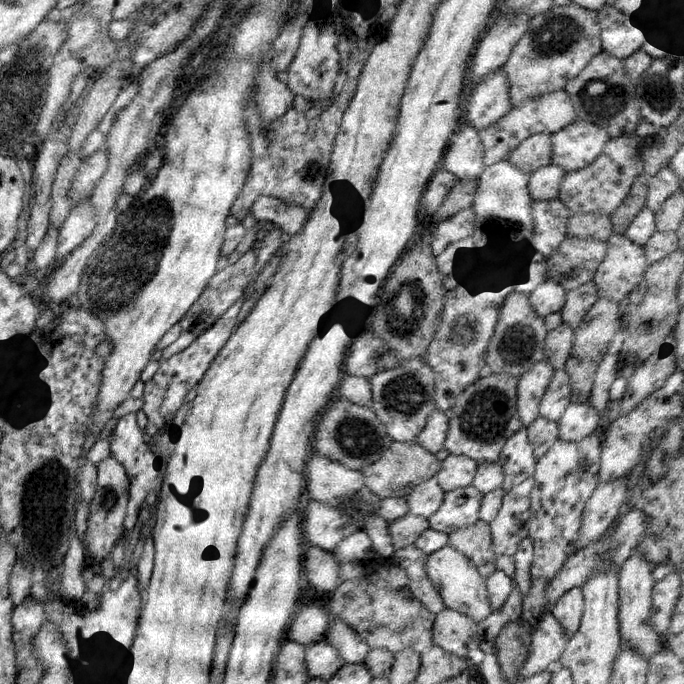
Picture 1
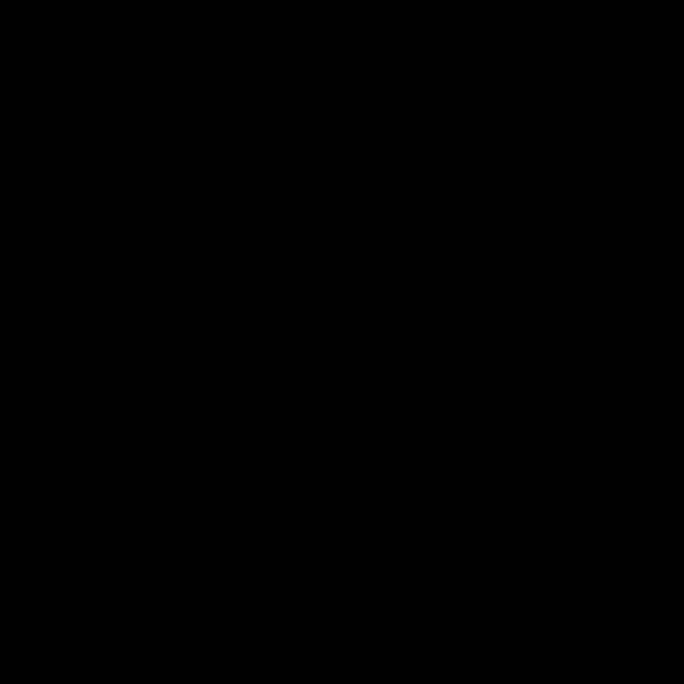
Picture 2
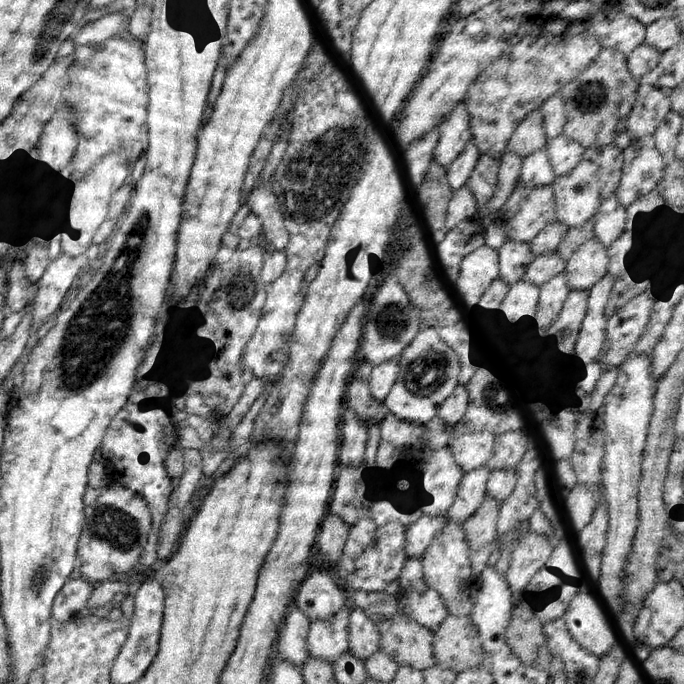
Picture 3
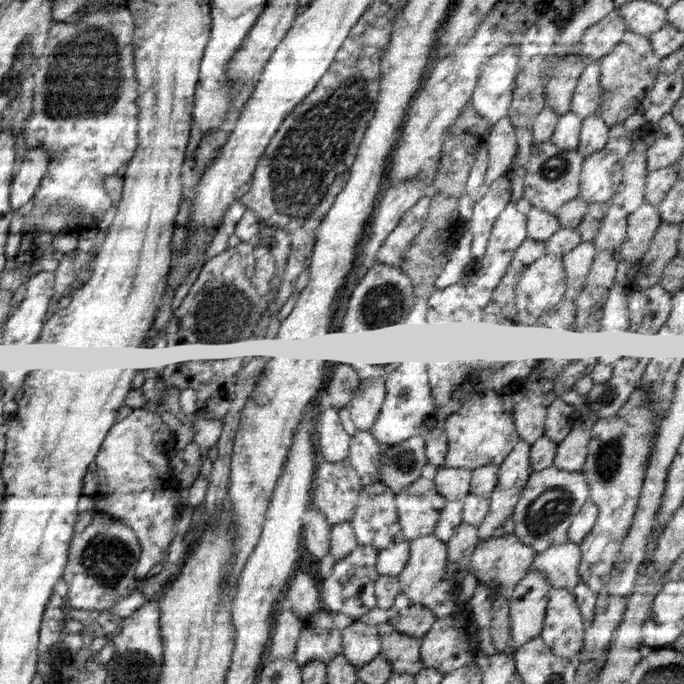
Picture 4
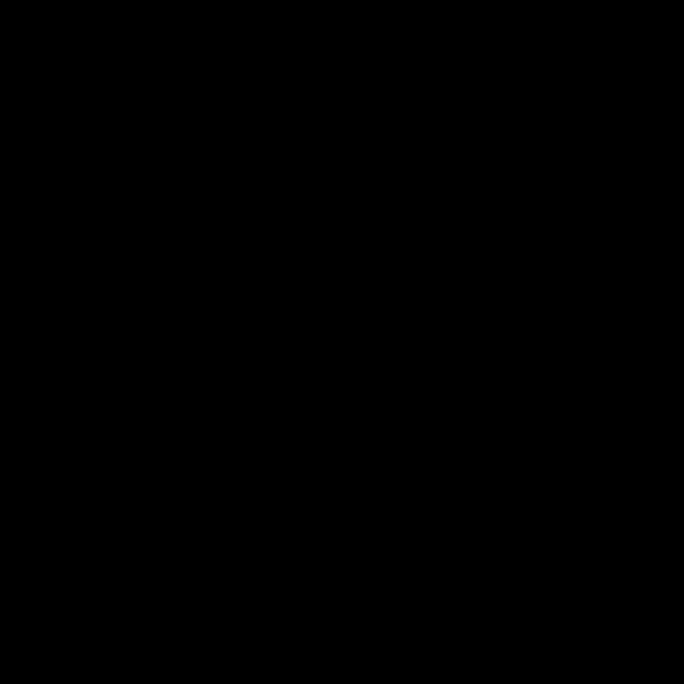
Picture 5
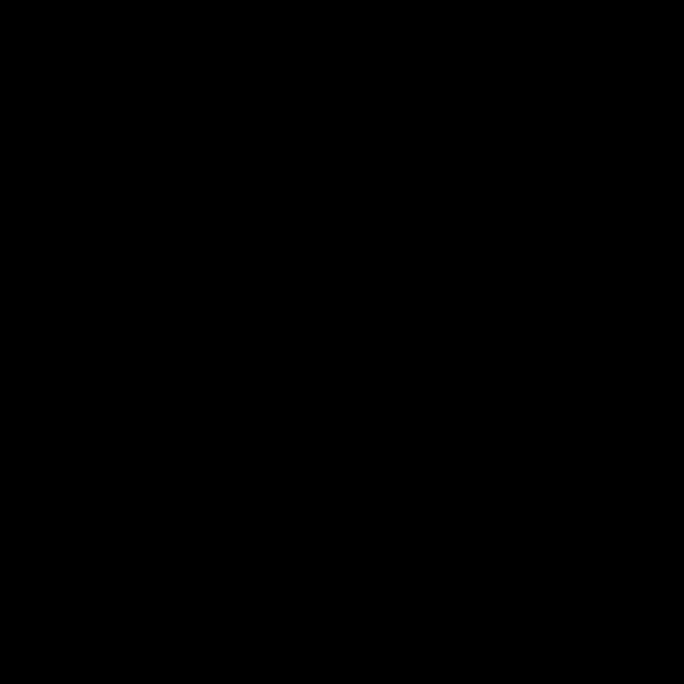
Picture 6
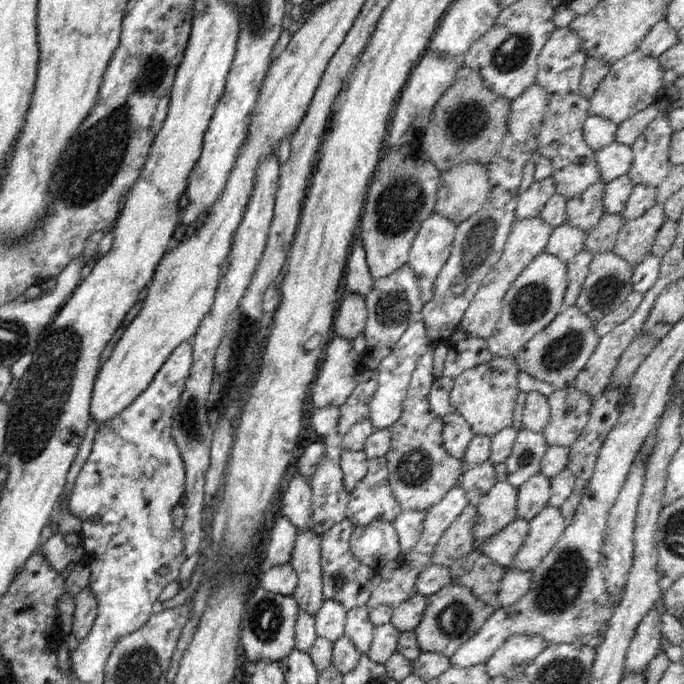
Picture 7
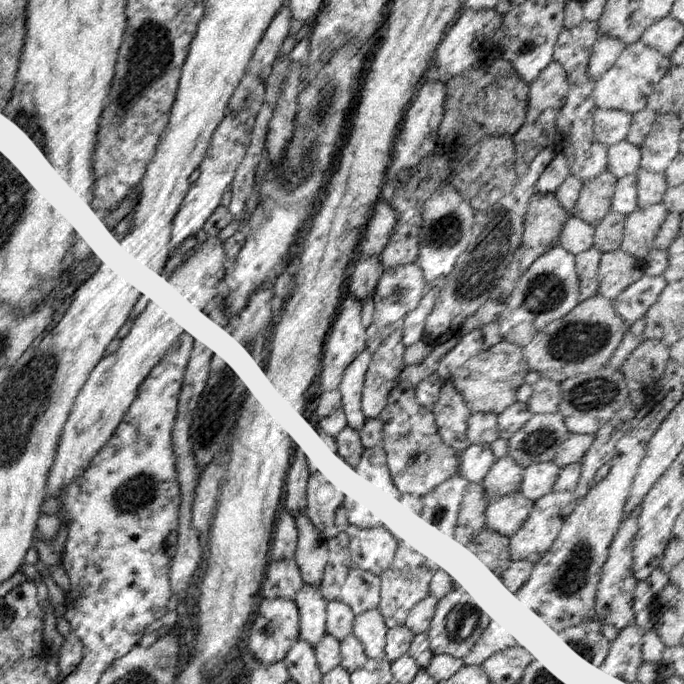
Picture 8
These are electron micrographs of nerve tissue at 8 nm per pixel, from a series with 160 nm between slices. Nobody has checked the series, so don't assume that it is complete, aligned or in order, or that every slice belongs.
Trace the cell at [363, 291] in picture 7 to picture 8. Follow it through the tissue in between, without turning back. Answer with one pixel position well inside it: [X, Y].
[382, 224]

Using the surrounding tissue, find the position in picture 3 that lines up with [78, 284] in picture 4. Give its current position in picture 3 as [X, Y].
[83, 293]

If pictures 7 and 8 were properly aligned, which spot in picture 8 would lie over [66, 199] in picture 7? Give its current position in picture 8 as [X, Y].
[78, 183]

